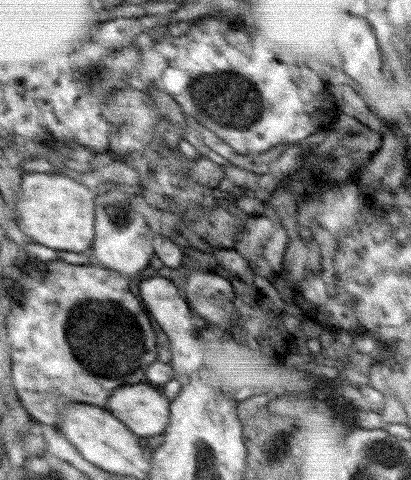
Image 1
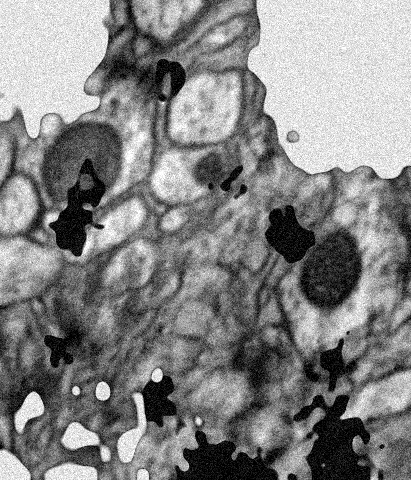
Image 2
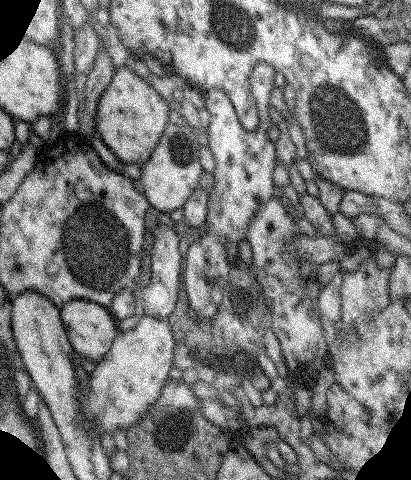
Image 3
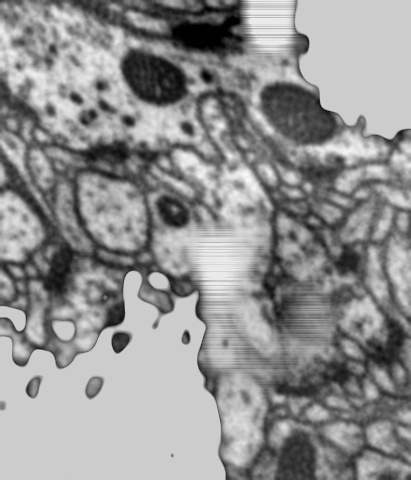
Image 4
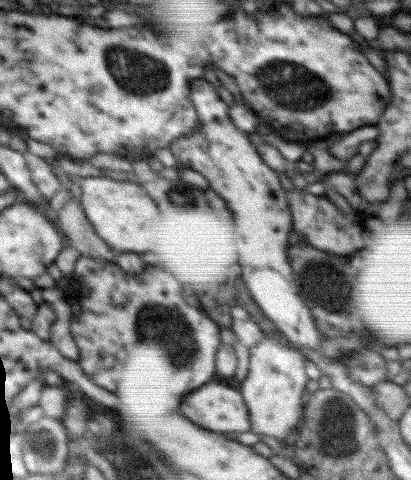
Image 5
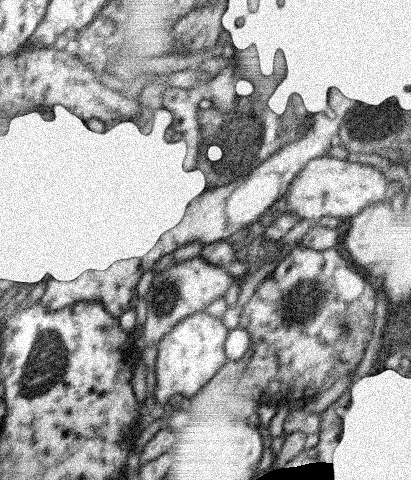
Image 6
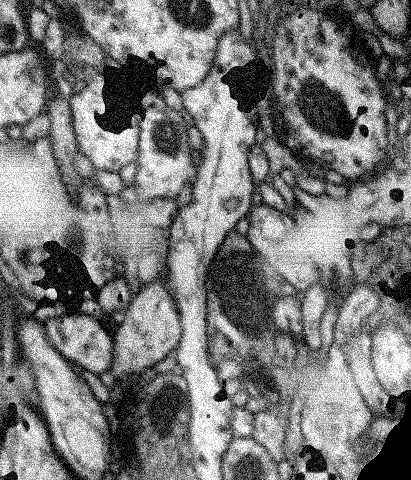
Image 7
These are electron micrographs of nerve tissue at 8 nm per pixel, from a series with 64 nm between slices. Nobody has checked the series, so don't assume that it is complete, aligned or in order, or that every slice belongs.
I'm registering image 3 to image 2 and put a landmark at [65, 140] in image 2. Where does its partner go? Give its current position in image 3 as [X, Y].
[66, 245]

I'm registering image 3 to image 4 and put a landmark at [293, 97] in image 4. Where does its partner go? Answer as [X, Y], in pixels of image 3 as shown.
[345, 104]

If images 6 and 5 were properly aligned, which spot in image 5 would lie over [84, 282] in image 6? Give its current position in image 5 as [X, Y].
[210, 119]

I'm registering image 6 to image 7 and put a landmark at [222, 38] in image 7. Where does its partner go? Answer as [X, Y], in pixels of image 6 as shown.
[49, 316]

